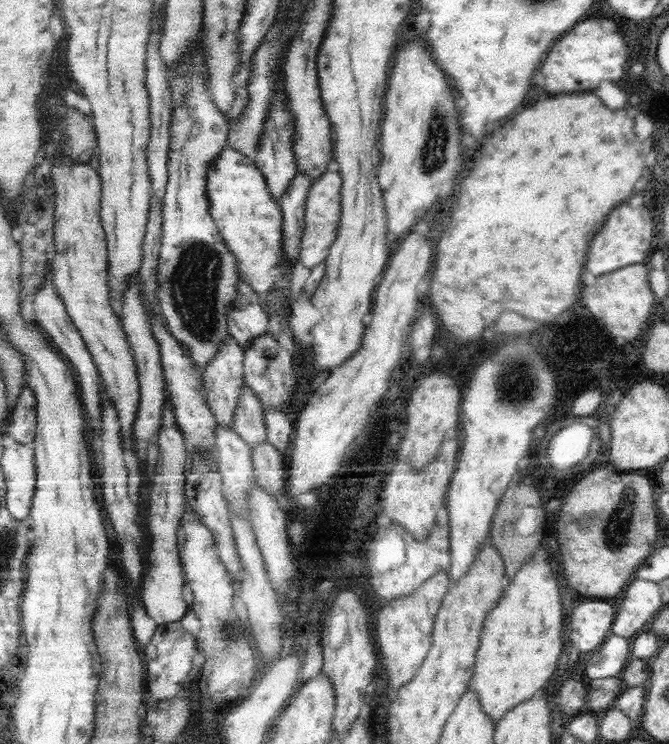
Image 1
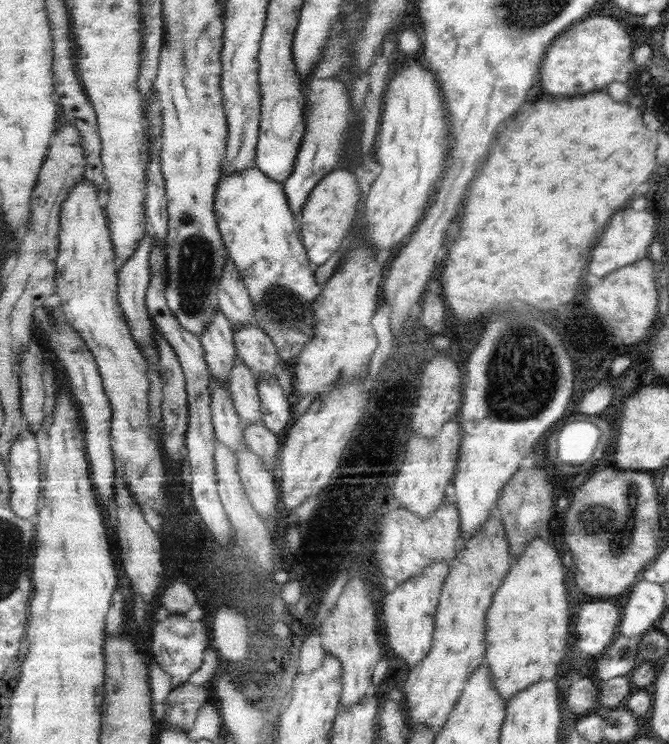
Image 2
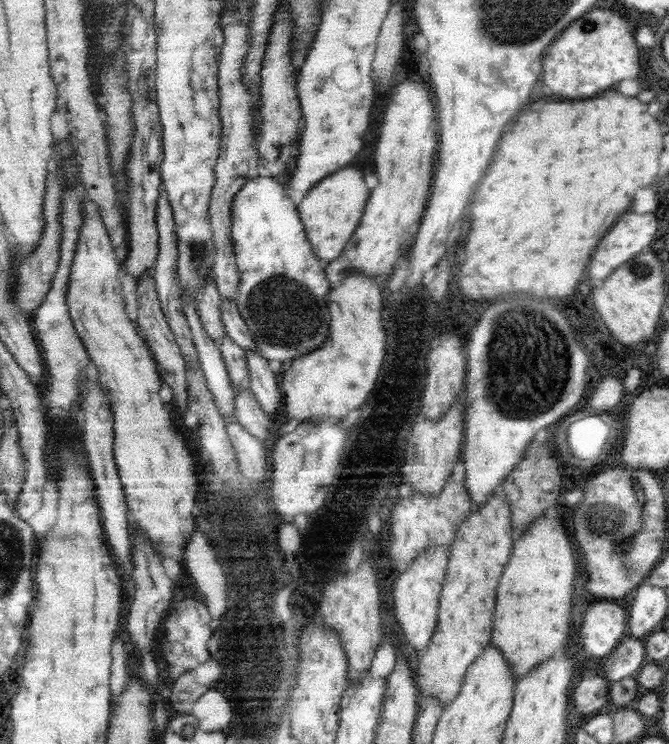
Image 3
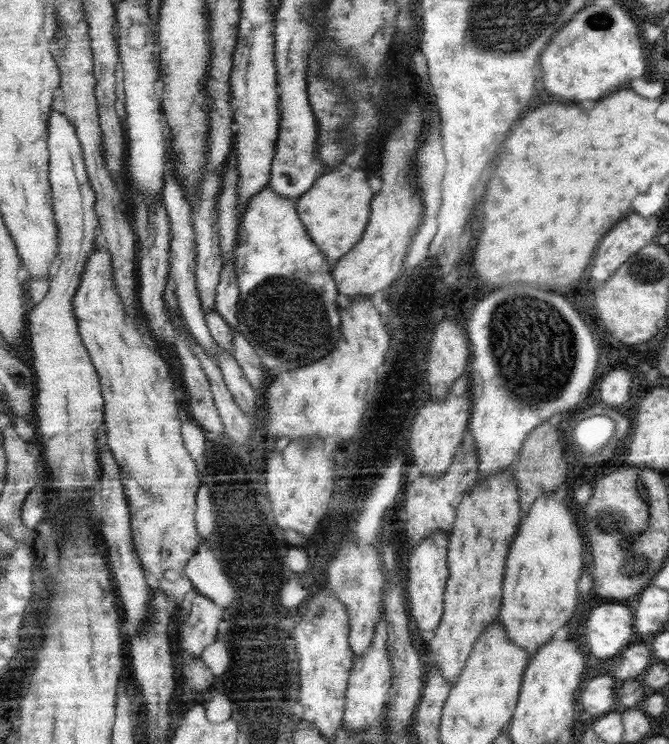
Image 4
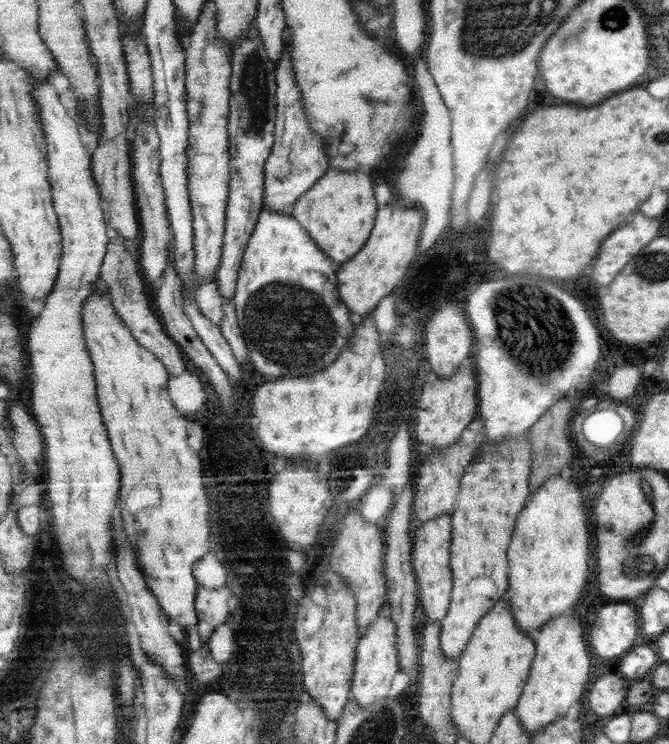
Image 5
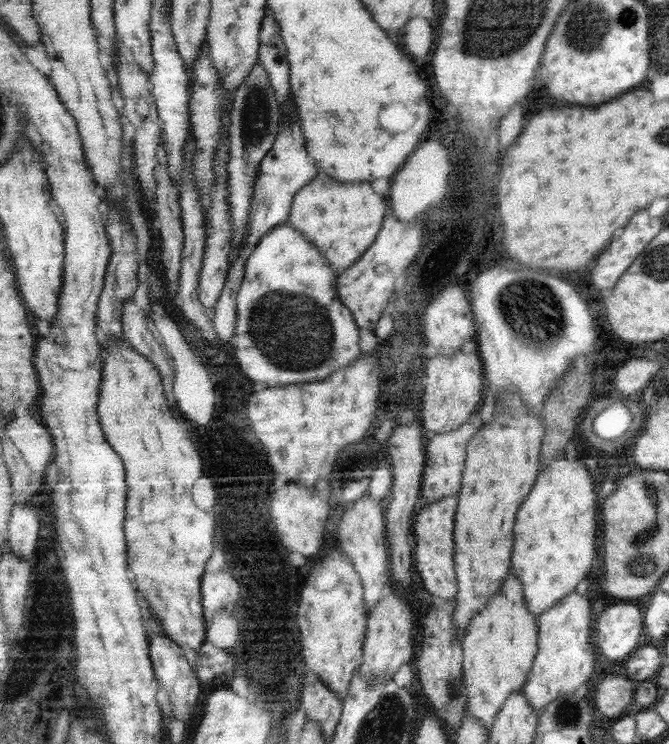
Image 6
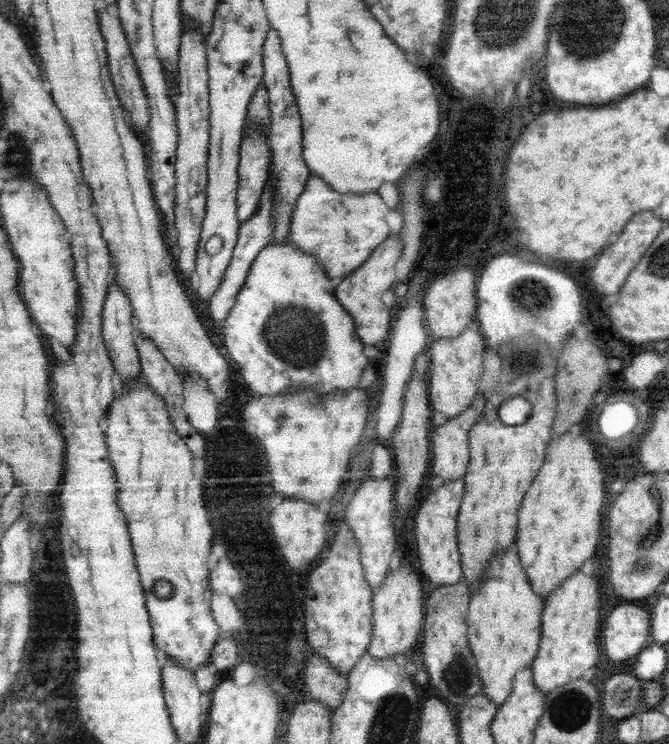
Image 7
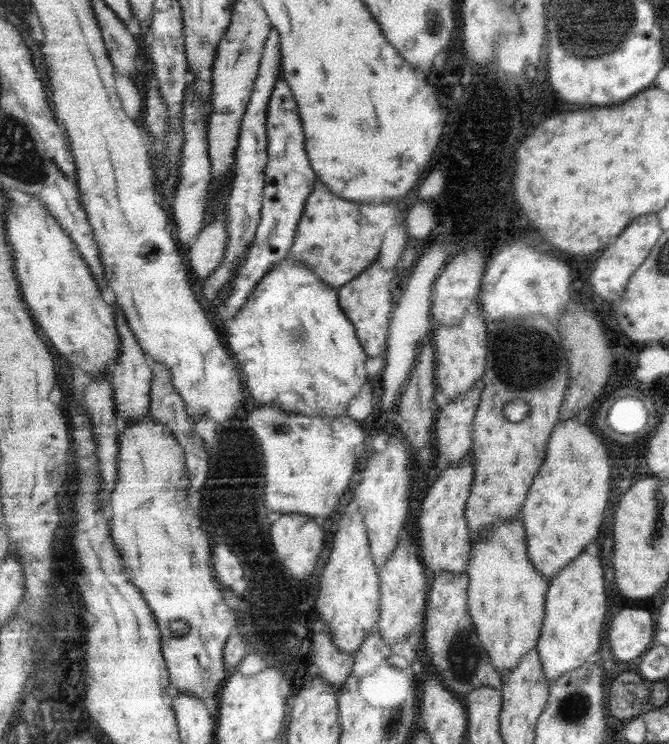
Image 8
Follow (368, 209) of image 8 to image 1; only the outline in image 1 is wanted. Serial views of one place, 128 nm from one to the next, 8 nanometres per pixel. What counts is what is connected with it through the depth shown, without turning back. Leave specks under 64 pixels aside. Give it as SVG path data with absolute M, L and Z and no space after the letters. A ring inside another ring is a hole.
M338 171L325 172L317 177L310 186L306 202L306 230L302 236L300 246L300 264L313 268L325 262L330 255L331 245L339 234L339 225L342 220L342 188L343 177Z

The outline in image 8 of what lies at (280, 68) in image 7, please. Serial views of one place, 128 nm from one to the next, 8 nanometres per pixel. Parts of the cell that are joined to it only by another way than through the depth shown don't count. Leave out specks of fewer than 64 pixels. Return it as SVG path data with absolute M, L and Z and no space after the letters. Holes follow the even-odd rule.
M283 70L283 76L281 76L281 78L277 81L277 84L275 84L275 88L271 95L270 106L268 110L267 130L268 130L268 140L269 140L268 152L270 154L270 159L268 160L268 165L266 168L266 186L265 186L265 191L263 193L264 197L263 197L263 208L262 208L262 222L259 223L258 231L256 232L256 239L254 240L253 244L251 245L247 253L247 257L245 259L246 264L244 265L243 268L239 269L239 271L237 272L236 279L234 280L235 281L234 294L232 294L230 298L227 299L226 305L223 306L223 311L221 312L221 315L220 315L220 321L222 321L222 319L232 319L242 309L242 306L247 302L247 299L250 299L249 295L254 291L254 288L258 286L261 280L265 279L265 276L269 274L268 272L272 268L275 268L275 265L282 263L282 260L289 259L292 257L291 256L292 246L293 246L293 243L295 242L295 237L299 228L299 223L300 223L300 220L302 219L303 213L305 212L307 199L309 198L309 195L311 194L311 192L314 191L314 186L318 179L317 173L314 171L314 168L311 166L310 156L306 151L306 132L304 131L302 117L300 116L300 112L298 109L298 102L295 100L294 92L292 91L290 84L286 81L284 73L285 72Z

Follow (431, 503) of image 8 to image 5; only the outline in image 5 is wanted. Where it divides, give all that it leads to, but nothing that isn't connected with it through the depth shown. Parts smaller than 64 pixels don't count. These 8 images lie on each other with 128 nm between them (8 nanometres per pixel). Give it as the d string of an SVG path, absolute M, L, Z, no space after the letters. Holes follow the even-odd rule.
M440 514L435 520L428 520L414 529L413 563L418 577L420 602L428 621L443 621L452 603L454 572L451 568L451 548L454 527L451 514Z

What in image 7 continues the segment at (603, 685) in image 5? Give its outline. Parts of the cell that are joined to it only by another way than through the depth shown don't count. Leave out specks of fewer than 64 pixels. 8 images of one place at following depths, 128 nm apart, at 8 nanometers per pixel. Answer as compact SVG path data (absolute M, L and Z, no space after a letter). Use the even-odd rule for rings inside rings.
M617 674L604 684L603 708L607 716L627 718L635 714L635 710L643 702L641 682L629 674Z

